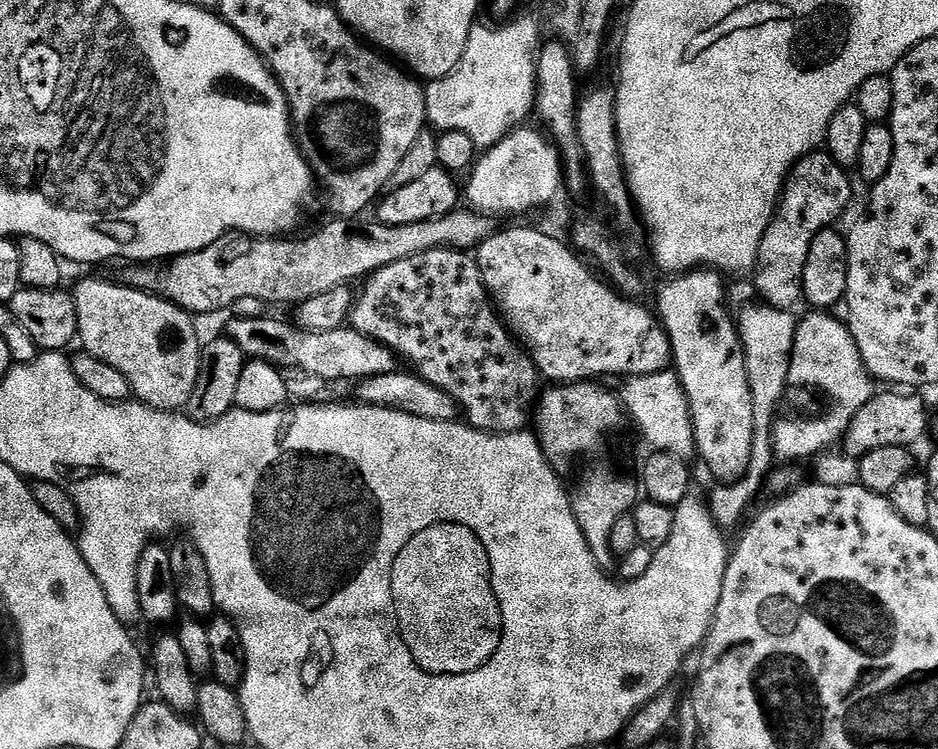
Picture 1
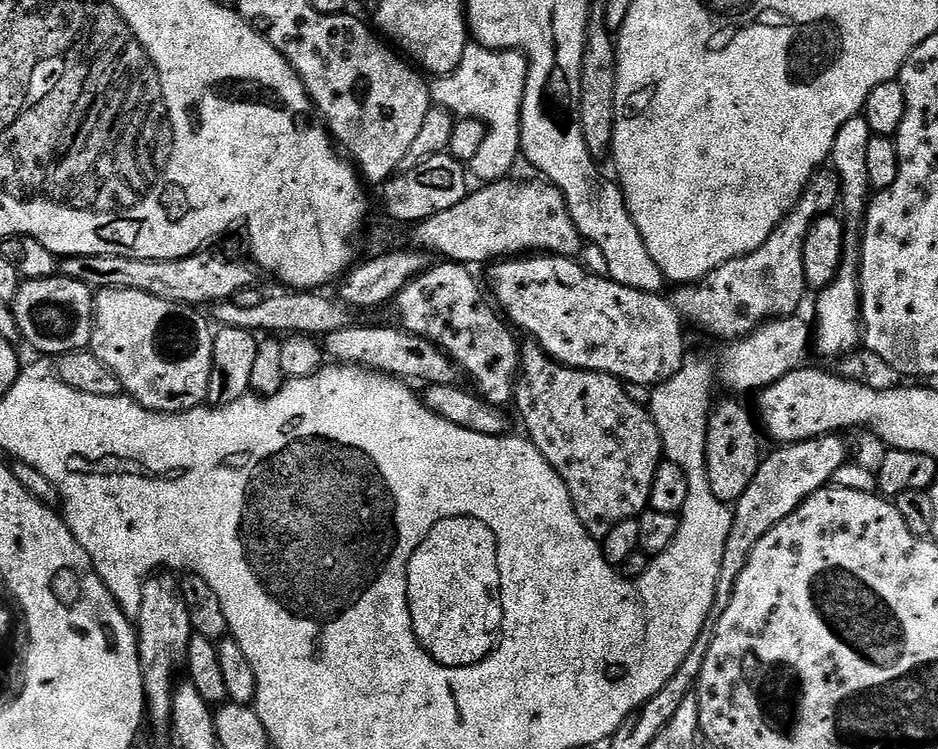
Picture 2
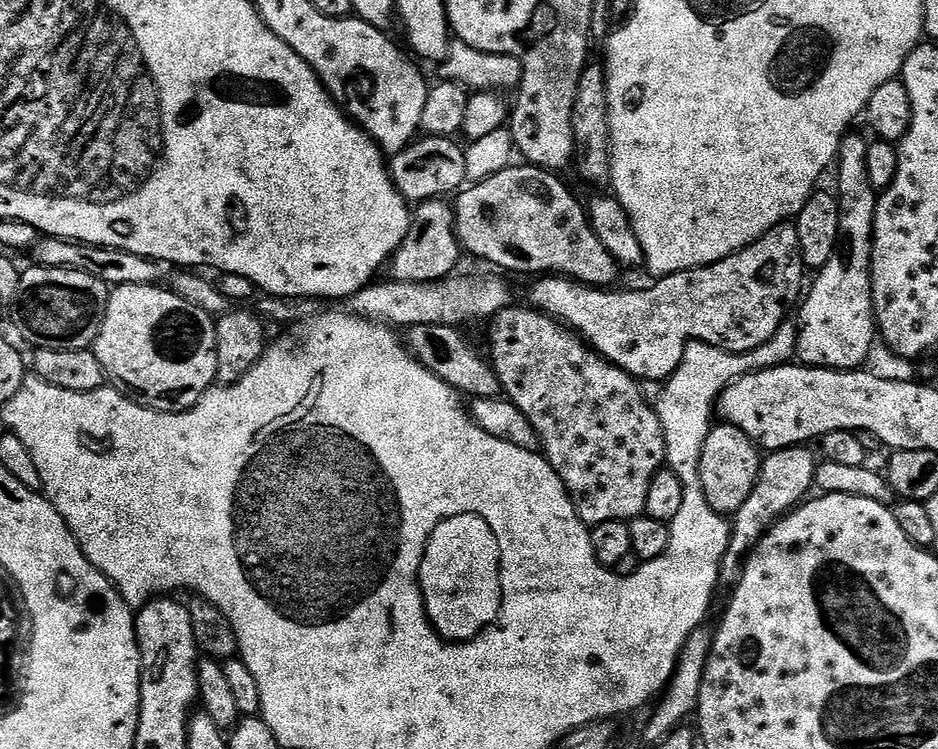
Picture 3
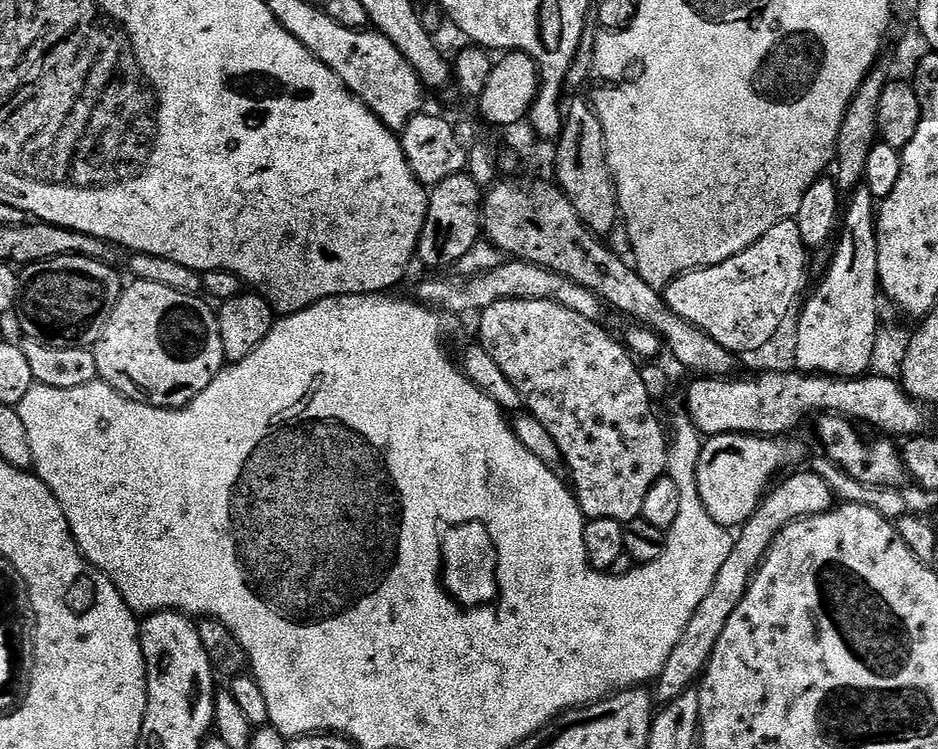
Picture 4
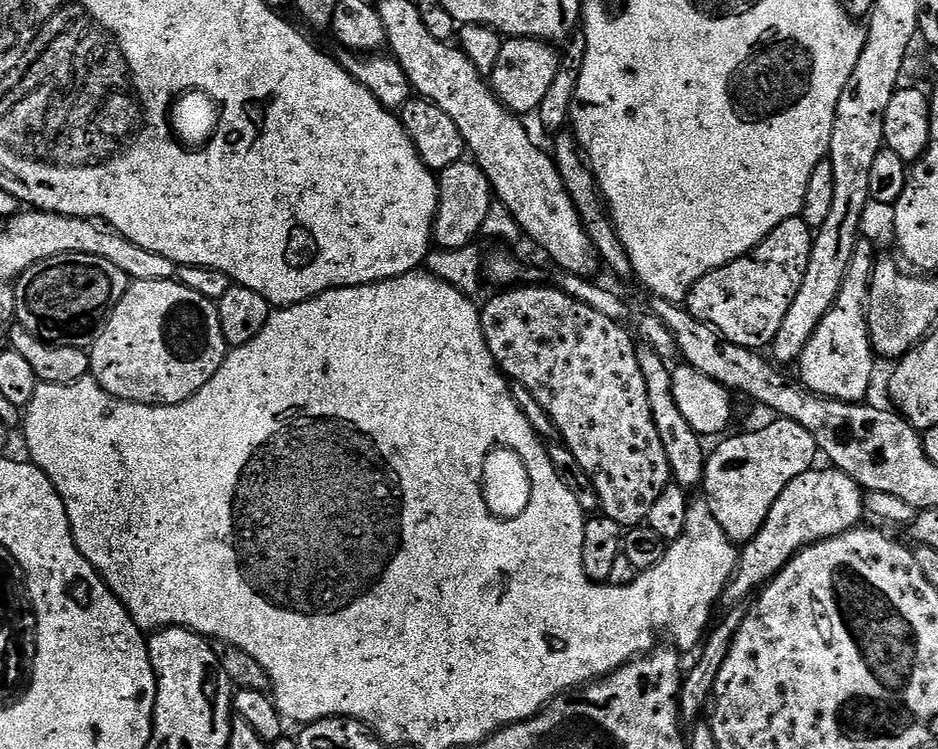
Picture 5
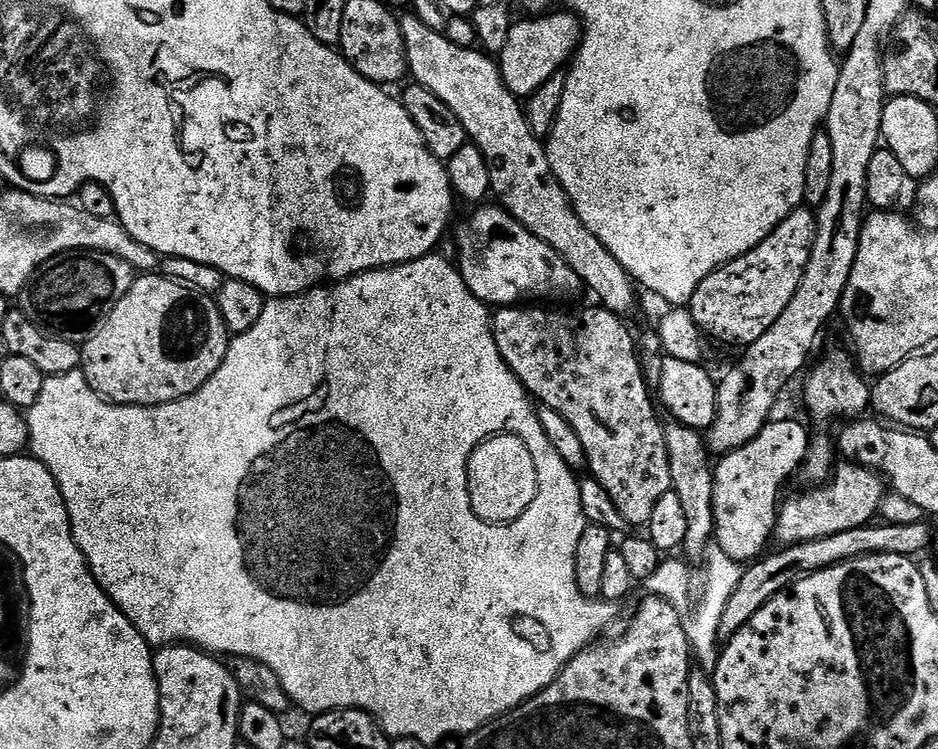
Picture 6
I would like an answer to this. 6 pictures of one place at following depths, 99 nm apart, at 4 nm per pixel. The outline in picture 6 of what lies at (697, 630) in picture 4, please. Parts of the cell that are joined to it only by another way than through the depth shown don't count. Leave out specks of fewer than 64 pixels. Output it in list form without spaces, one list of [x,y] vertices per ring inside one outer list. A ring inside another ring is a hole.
[[[844,462],[841,465],[819,486],[809,487],[809,492],[800,492],[789,500],[787,497],[779,505],[774,533],[777,545],[787,546],[814,542],[816,538],[830,538],[830,534],[858,530],[858,526],[866,526],[877,519],[880,503],[886,494],[886,484],[880,473],[857,464]]]

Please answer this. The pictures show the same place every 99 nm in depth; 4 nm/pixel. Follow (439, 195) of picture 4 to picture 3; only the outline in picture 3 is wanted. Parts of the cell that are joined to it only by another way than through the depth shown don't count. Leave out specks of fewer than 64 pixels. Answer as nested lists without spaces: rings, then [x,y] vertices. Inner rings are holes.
[[[447,199],[423,200],[415,205],[412,225],[390,261],[392,280],[406,283],[434,283],[457,271],[462,249],[456,233],[456,209]]]

